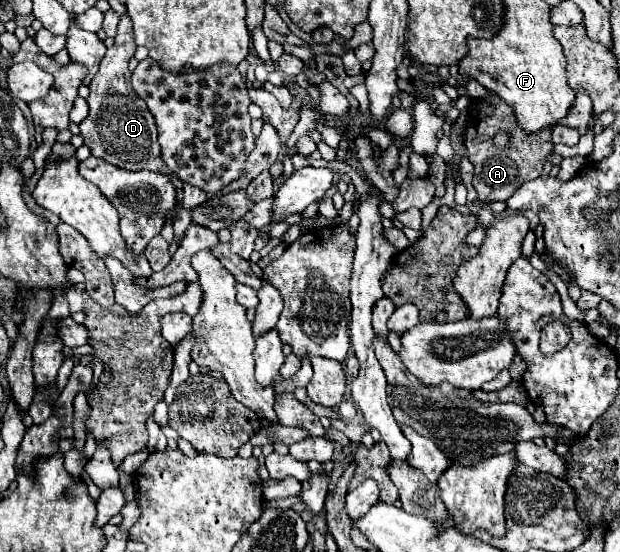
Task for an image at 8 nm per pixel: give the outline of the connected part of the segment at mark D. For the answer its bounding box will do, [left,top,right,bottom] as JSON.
[80,17,172,175]

